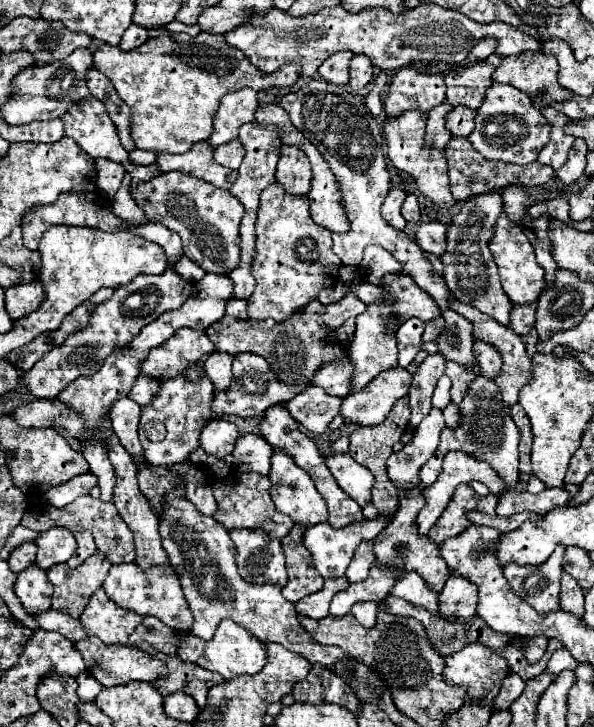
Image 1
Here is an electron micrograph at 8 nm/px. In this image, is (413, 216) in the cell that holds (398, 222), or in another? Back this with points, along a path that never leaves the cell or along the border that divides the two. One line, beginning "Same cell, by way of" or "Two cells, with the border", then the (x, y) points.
Two cells, with the border (408, 193), (401, 208), (401, 214), (406, 218), (406, 221), (409, 223), (409, 225)

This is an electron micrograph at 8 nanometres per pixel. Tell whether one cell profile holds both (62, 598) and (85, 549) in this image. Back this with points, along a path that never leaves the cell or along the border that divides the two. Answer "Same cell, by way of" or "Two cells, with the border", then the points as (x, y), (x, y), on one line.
Two cells, with the border (66, 563), (69, 568), (78, 568), (87, 558), (98, 553)

